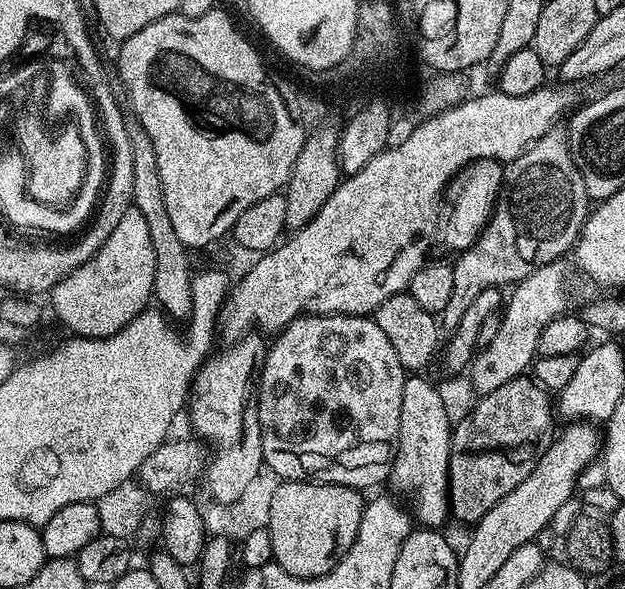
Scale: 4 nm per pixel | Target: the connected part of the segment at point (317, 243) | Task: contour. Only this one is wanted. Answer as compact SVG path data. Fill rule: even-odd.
M545 86L542 88L539 88L538 90L534 90L534 94L526 94L525 96L507 96L502 91L499 90L489 90L483 95L473 95L471 98L465 98L463 101L461 101L460 104L454 105L454 107L448 109L445 112L439 113L437 116L431 116L429 119L421 119L419 123L417 123L416 129L412 134L410 134L410 138L407 139L405 143L403 143L402 146L394 146L393 148L385 148L384 151L380 152L375 156L374 158L370 158L370 162L366 162L366 166L362 166L362 170L358 170L354 175L352 176L344 176L343 179L341 179L340 185L334 190L334 194L330 194L330 198L326 198L326 206L322 206L322 210L318 210L318 214L314 214L314 218L310 218L310 222L306 222L306 226L302 226L301 228L295 229L285 239L283 242L276 245L275 248L272 249L271 252L265 252L263 255L259 257L260 260L257 262L256 265L253 266L252 269L249 270L248 273L245 274L244 277L241 278L240 281L233 283L231 285L230 291L228 293L228 299L225 300L223 308L220 310L220 319L218 321L218 336L219 339L224 339L224 342L235 342L240 340L243 336L249 335L253 330L256 330L256 327L260 328L272 328L275 329L277 327L276 324L276 300L292 300L292 308L293 313L296 314L315 314L318 316L367 316L371 317L373 313L375 313L375 310L378 306L382 306L382 302L386 302L386 298L390 298L394 294L398 294L399 292L405 291L408 287L408 283L412 281L414 278L414 274L416 271L418 271L423 264L426 262L426 257L424 256L428 252L428 239L431 238L432 235L434 237L437 235L438 232L438 220L436 224L436 203L438 205L441 203L442 197L445 195L445 189L448 187L448 185L451 183L452 179L455 178L456 175L459 174L459 172L467 166L467 164L470 164L478 159L494 159L499 160L501 162L511 162L513 160L516 160L521 156L527 148L533 144L535 140L538 138L542 138L546 135L546 133L553 131L557 127L556 124L560 120L560 115L565 112L565 114L571 113L573 109L577 107L578 101L576 101L576 91L577 89L572 86L559 86L560 88L551 88L551 86Z

